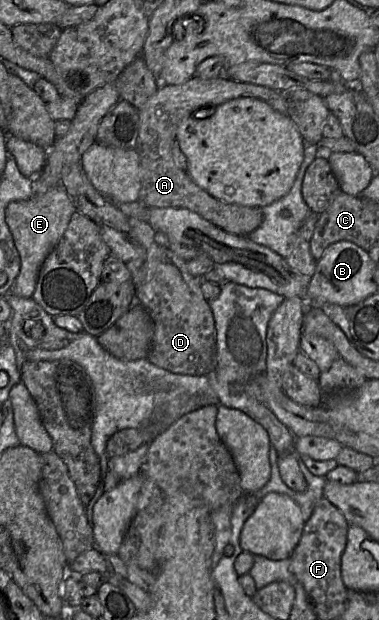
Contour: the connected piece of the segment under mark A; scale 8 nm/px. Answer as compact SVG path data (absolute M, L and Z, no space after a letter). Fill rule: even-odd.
M225 75L214 79L202 79L193 76L179 85L161 84L139 113L139 137L136 150L140 157L141 188L139 201L147 207L174 207L188 209L223 231L239 236L246 236L257 229L262 221L261 208L239 206L224 203L197 186L186 171L179 169L172 154L172 144L180 124L197 109L202 112L206 107L215 107L228 100L240 97L252 97L271 101L280 92L270 88L244 83L228 78ZM204 107L203 109L200 109Z

